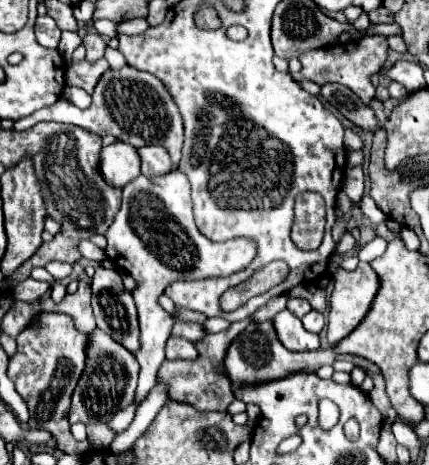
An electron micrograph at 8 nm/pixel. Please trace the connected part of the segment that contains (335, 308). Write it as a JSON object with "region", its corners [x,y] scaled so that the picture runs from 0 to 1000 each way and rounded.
{"region":[[[839,568],[821,585],[811,585],[802,576],[783,576],[783,572],[765,572],[765,581],[779,594],[779,619],[774,619],[774,637],[769,637],[760,727],[769,740],[783,740],[802,723],[811,723],[811,714],[821,714],[834,701],[834,692],[853,680],[853,671],[881,628],[881,594],[858,568]]]}

